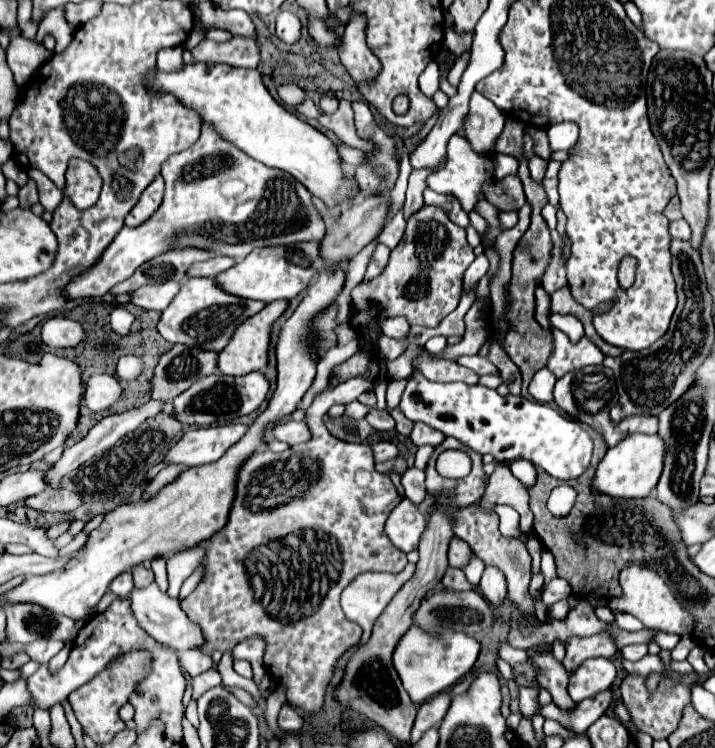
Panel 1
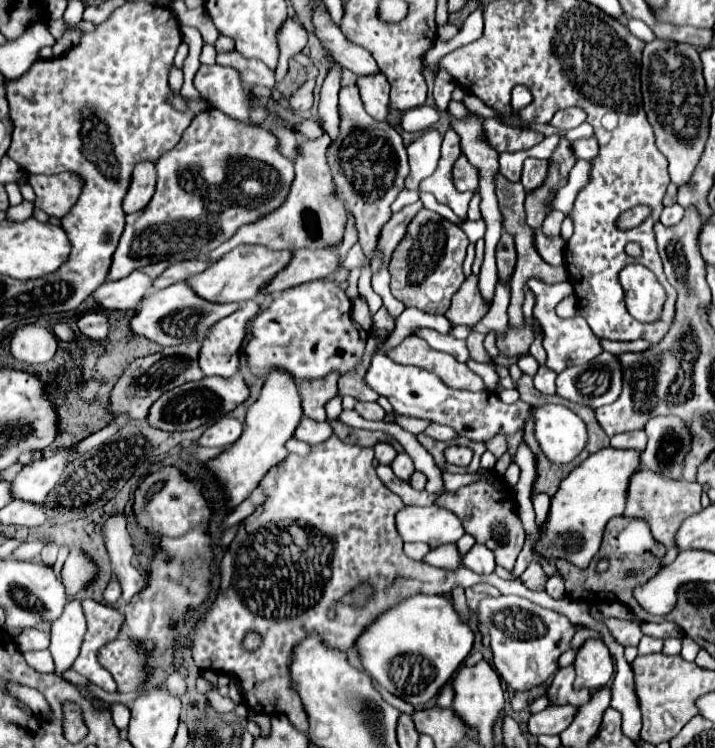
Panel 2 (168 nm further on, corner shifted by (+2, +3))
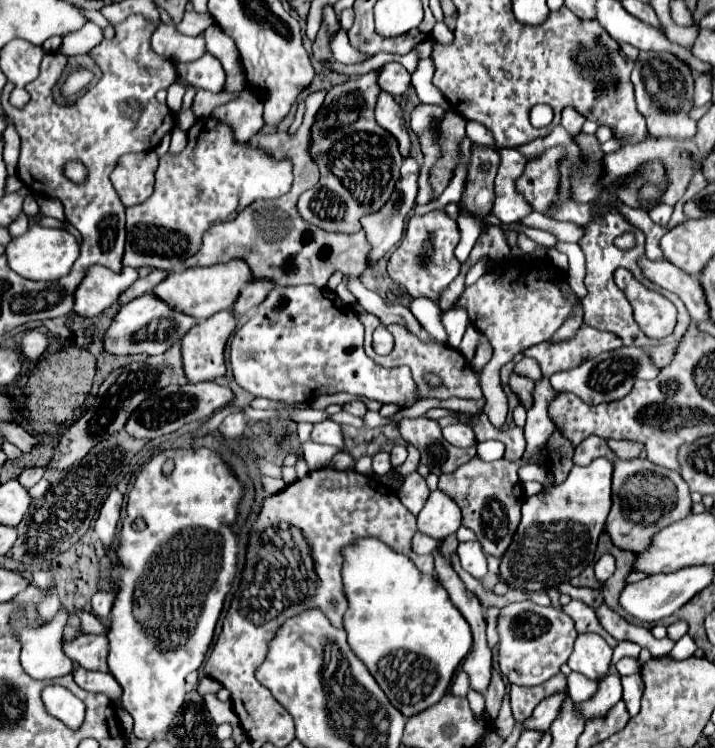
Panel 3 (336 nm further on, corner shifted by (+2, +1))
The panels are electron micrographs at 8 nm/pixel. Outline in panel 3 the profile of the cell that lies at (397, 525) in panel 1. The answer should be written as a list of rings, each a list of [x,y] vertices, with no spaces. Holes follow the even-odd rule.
[[[431,491],[425,507],[417,515],[417,531],[437,541],[453,535],[461,527],[461,511],[445,493]]]

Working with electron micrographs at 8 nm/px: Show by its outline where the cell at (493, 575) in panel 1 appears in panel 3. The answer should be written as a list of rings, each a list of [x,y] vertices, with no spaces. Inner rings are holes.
[[[477,541],[473,543],[459,543],[457,547],[457,555],[461,561],[461,567],[471,573],[473,577],[481,579],[483,575],[487,575],[487,555],[481,549],[481,545]]]

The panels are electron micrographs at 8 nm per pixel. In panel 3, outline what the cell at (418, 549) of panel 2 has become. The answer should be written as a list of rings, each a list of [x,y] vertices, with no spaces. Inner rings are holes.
[[[415,533],[413,541],[411,541],[411,549],[417,553],[417,555],[425,555],[425,553],[433,553],[435,549],[439,547],[439,543],[423,533]]]

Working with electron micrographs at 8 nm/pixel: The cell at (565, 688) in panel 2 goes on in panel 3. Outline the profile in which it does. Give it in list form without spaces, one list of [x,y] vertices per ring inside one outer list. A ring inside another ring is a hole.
[[[559,691],[559,693],[553,693],[553,695],[545,697],[535,707],[533,715],[529,719],[525,719],[525,729],[541,729],[541,731],[547,731],[551,727],[551,723],[559,717],[565,699],[567,699],[567,691]]]

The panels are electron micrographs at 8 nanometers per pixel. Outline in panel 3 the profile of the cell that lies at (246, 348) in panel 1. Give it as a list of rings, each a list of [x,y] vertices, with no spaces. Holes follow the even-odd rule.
[[[219,311],[217,315],[205,319],[203,323],[195,325],[185,337],[183,337],[183,365],[185,365],[185,375],[191,383],[201,383],[201,381],[213,381],[221,379],[227,373],[225,365],[225,345],[231,337],[231,333],[237,327],[237,315],[233,311]]]

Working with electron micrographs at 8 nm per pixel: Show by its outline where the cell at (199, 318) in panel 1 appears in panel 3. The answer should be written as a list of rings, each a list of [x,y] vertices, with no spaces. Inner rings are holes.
[[[153,293],[141,295],[129,303],[125,303],[119,313],[115,315],[111,327],[105,333],[105,351],[113,355],[161,355],[165,353],[173,343],[181,341],[185,331],[189,327],[197,325],[199,321],[183,315],[179,311],[173,311],[163,299],[157,299]]]

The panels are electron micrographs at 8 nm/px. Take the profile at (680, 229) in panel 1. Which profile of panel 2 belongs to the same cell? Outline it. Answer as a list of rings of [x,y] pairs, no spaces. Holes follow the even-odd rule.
[[[675,203],[675,205],[663,209],[659,221],[661,221],[663,225],[677,225],[677,221],[681,221],[681,217],[683,217],[683,207]]]

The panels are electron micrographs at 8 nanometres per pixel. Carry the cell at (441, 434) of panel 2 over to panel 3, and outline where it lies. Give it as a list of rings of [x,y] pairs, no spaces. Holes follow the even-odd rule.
[[[447,425],[443,427],[443,437],[455,445],[455,447],[469,447],[475,443],[475,435],[471,427],[463,427],[463,425]]]

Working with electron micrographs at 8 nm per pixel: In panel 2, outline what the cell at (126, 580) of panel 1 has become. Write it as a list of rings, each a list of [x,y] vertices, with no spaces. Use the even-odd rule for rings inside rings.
[[[113,579],[113,581],[109,581],[109,585],[103,591],[103,599],[107,605],[113,605],[119,601],[119,597],[121,597],[121,587],[119,587],[119,581]]]

